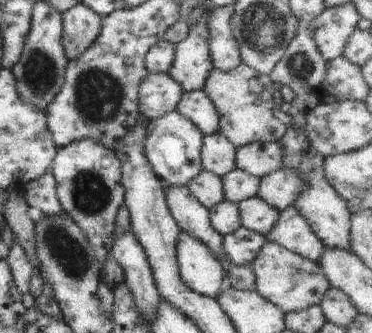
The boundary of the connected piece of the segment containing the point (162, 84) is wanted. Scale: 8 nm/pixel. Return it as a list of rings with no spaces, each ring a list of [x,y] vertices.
[[[167,73],[148,74],[140,84],[139,113],[150,121],[176,111],[183,89]]]

